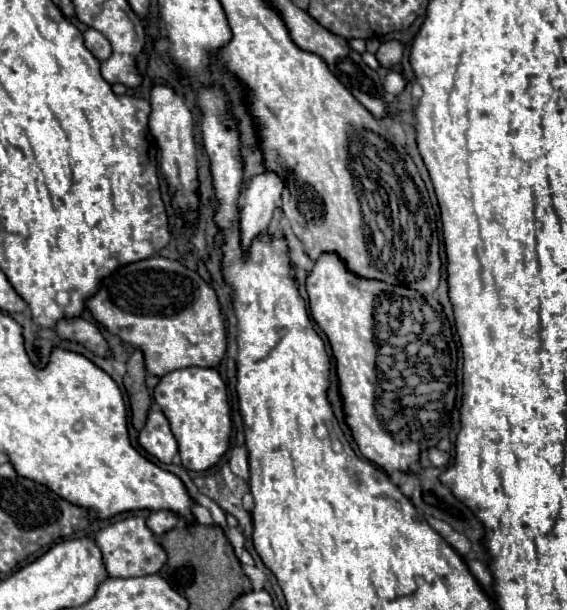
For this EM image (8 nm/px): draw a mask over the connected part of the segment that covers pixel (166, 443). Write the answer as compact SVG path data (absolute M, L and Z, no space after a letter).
M158 408L150 410L146 426L140 430L138 442L142 444L142 448L148 454L152 454L154 458L158 458L164 464L170 464L178 452L178 444L170 432L168 418Z

